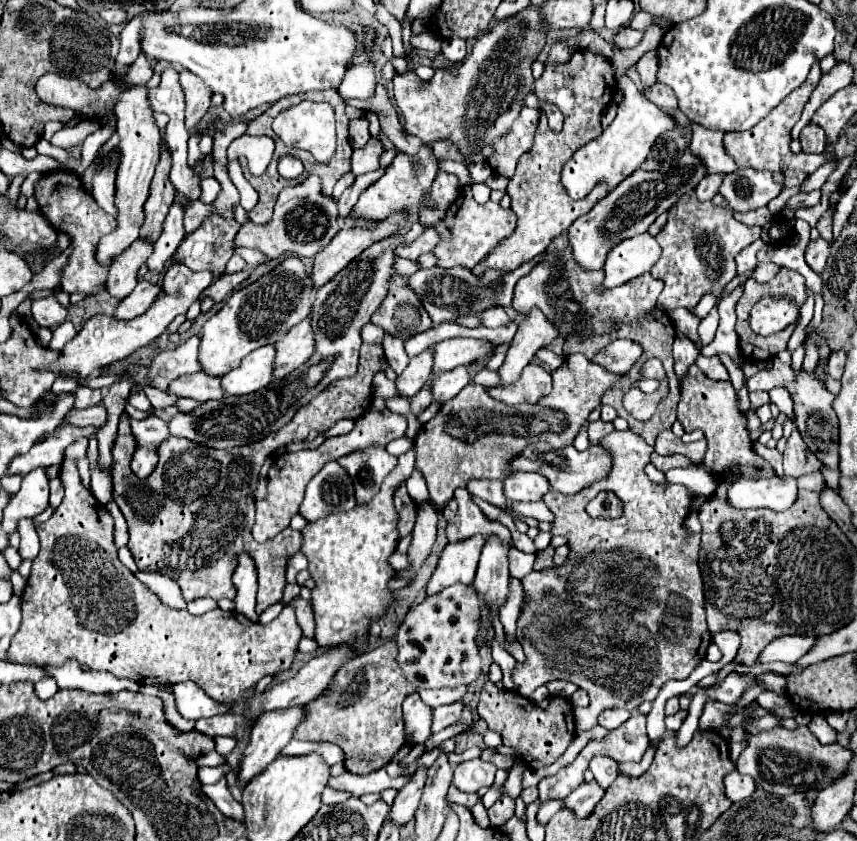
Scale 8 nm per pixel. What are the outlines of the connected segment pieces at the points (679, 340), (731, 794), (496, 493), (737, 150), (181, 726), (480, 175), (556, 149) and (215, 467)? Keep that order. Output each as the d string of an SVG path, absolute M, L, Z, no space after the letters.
M676 334L674 340L674 370L678 378L686 376L686 370L698 358L698 346L684 334Z
M736 770L724 776L724 794L732 802L748 798L750 794L754 794L754 790L756 790L756 784L750 776L742 776Z
M480 478L480 480L470 480L466 484L468 492L470 494L476 494L480 498L484 498L486 502L498 506L498 508L504 508L506 506L506 498L502 498L502 480L486 480L486 478Z
M816 62L814 68L810 70L806 82L792 90L766 118L762 118L754 128L743 132L726 132L724 134L724 150L728 156L734 158L734 162L738 164L738 168L758 168L758 170L768 170L768 172L782 172L784 174L784 186L790 188L790 186L800 186L804 182L804 176L814 172L816 168L820 168L822 164L826 162L834 162L836 156L832 154L794 154L790 150L790 130L794 128L794 124L800 120L800 114L802 114L802 108L804 104L808 102L812 90L816 88L818 80L822 76L822 70L820 70L820 64Z
M155 685L140 686L141 693L159 697L163 700L166 720L176 732L182 730L194 730L194 722L186 720L176 710L174 694L170 690Z
M477 162L468 166L473 184L485 182L492 174L493 170L487 162Z
M576 52L570 58L570 62L560 66L546 62L546 70L542 78L534 82L534 94L538 96L538 100L550 102L560 108L560 112L564 114L564 128L560 132L552 132L548 128L546 116L540 118L540 124L534 132L534 142L530 150L520 156L516 174L506 186L506 194L512 198L510 210L518 218L516 228L482 262L478 262L472 268L474 276L482 276L486 270L512 272L520 264L530 262L534 256L546 250L546 246L550 244L550 240L554 240L554 236L568 230L576 218L586 214L598 200L602 200L608 194L606 186L596 186L594 192L590 192L586 198L570 200L566 190L562 190L562 184L560 184L562 162L566 162L566 158L570 158L574 150L594 140L602 132L600 116L604 108L610 104L606 102L606 68L604 66L606 64L602 62L594 66L590 58L584 56L584 52Z
M362 342L362 366L352 378L340 378L330 382L330 386L326 386L326 390L322 390L316 398L302 406L286 426L260 442L230 450L214 450L172 436L160 446L160 462L156 470L144 480L130 470L134 436L128 418L122 414L118 424L118 436L112 446L112 496L128 522L128 546L138 570L162 572L168 578L176 580L186 602L202 596L210 596L214 600L234 600L236 586L232 582L232 574L238 556L246 552L254 558L254 566L258 572L256 612L262 614L268 606L280 602L282 590L286 586L286 564L290 556L300 550L302 534L292 532L292 536L278 536L268 544L258 544L252 538L252 492L258 484L260 468L274 450L284 448L290 442L306 440L310 430L324 432L332 428L338 420L354 420L364 414L370 406L372 376L386 368L382 360L384 354L380 346Z

